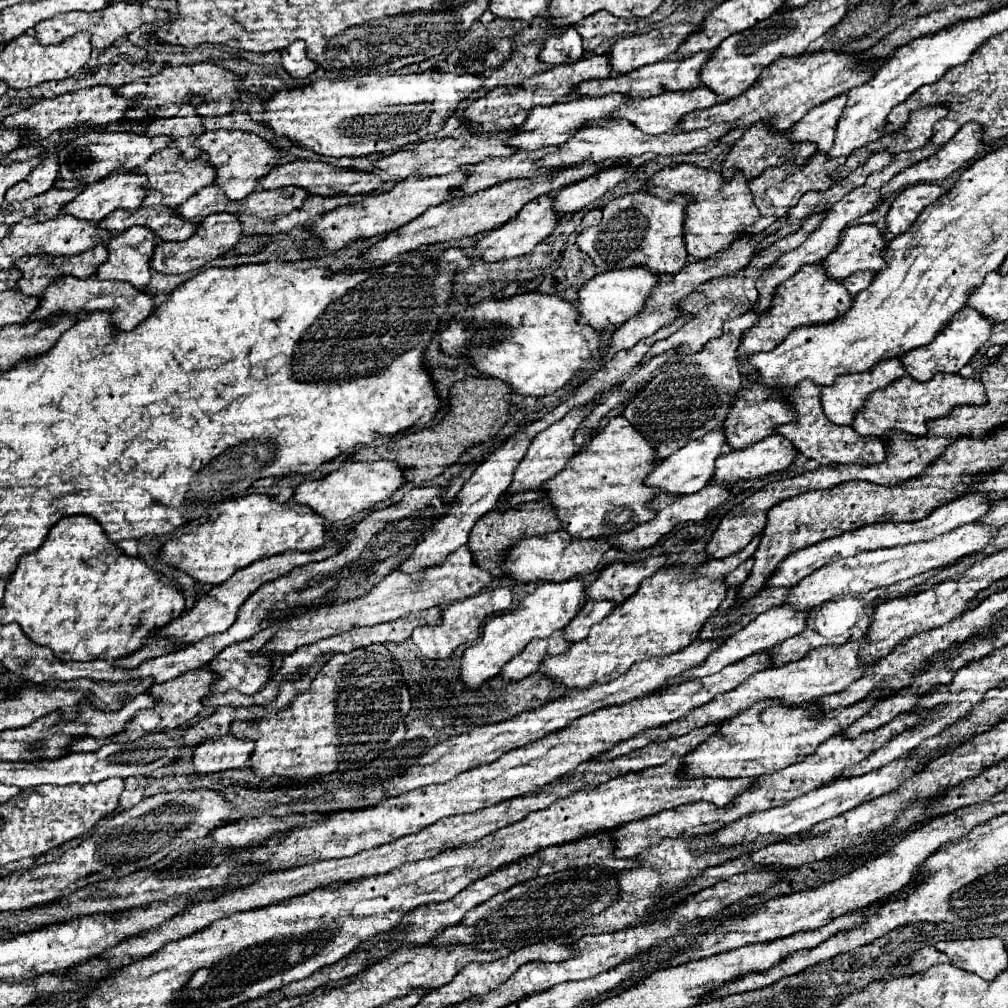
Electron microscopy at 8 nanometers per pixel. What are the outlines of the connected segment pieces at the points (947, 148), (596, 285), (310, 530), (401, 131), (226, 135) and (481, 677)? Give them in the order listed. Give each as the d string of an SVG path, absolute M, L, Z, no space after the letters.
M976 123L964 125L964 127L962 127L946 145L942 145L934 155L926 157L924 161L918 161L916 165L904 169L904 171L898 173L896 177L892 177L892 179L888 181L888 185L884 185L884 189L880 191L878 203L884 203L892 193L900 191L902 187L908 187L908 185L914 185L914 183L932 183L932 181L940 181L940 179L950 177L950 175L952 175L954 171L958 171L964 163L974 161L974 159L980 155L980 151L984 151L984 147L986 147L986 145L984 145L982 139L980 139L980 125L976 125Z
M644 267L608 271L592 277L578 291L580 325L588 325L598 331L604 331L610 325L622 325L624 321L628 321L628 317L632 317L632 313L640 313L640 307L644 305L648 293L652 291L652 287L656 287L656 283L658 283L658 275L648 273L648 269Z
M246 495L220 503L208 523L198 525L194 533L168 541L160 551L160 561L188 573L202 585L220 585L238 569L258 559L280 555L288 549L312 551L324 545L322 517L304 505L276 503L268 495Z
M428 69L416 75L364 75L354 79L320 79L306 87L282 89L264 103L250 105L248 113L256 123L270 127L276 135L284 135L298 147L314 151L326 157L366 157L372 153L388 153L416 143L416 135L438 133L446 119L458 109L458 105L484 83L484 77L472 75L444 75Z
M216 129L216 131L206 131L200 135L194 145L202 151L206 161L216 169L216 179L214 185L218 185L226 197L240 201L248 193L256 191L256 181L270 173L272 167L278 163L280 151L270 147L266 141L262 141L258 135L252 133L242 133L242 131L228 131L228 129Z
M580 577L564 583L542 583L532 595L524 597L524 603L512 613L496 615L486 623L484 635L476 645L468 647L462 657L462 681L464 685L476 685L476 689L490 677L496 677L500 669L522 653L522 649L536 637L550 637L554 631L564 629L574 615L584 607L584 581Z

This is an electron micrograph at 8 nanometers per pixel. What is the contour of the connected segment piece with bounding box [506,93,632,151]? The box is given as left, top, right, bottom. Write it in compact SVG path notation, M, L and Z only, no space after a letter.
M612 93L608 97L572 97L568 101L556 103L556 105L548 105L548 107L536 107L528 113L526 121L516 127L512 131L512 137L506 139L506 145L514 147L514 149L528 149L528 151L536 151L548 145L562 145L568 137L576 135L576 131L580 129L580 125L584 125L584 121L590 119L608 119L608 113L612 113L616 107L620 107L622 103L632 101L630 97L620 97L618 93Z

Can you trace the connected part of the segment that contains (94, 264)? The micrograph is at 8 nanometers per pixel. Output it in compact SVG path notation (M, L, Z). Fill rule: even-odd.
M94 245L92 249L80 253L80 255L72 255L66 259L66 267L64 273L78 277L78 279L88 279L96 273L96 269L106 261L108 251L104 245Z

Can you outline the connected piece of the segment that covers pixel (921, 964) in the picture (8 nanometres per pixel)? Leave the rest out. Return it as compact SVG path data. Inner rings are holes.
M922 947L918 949L912 959L910 959L910 967L912 971L926 971L930 969L932 965L938 965L938 963L948 963L948 957L944 957L940 951L936 951L934 947Z

